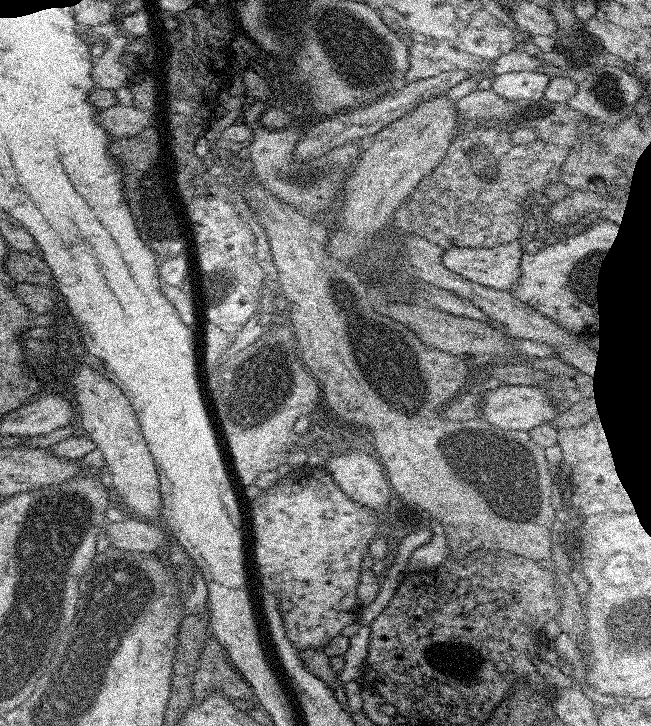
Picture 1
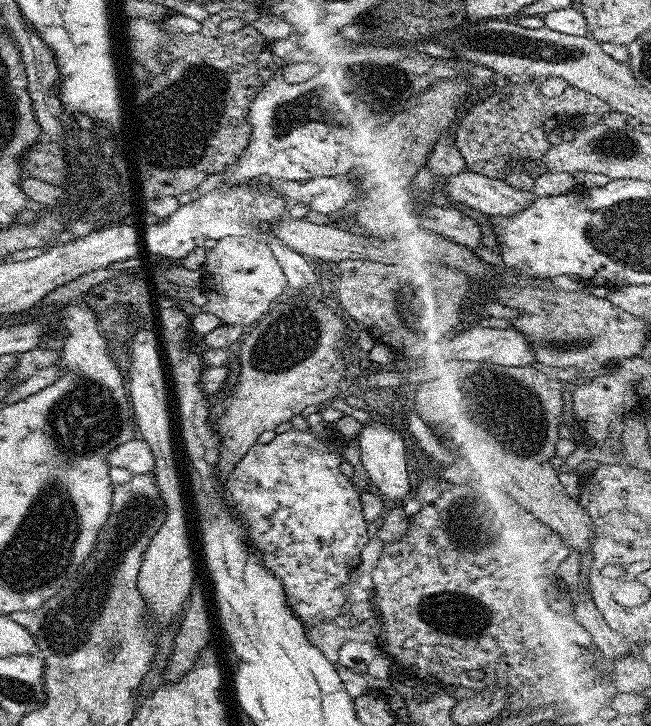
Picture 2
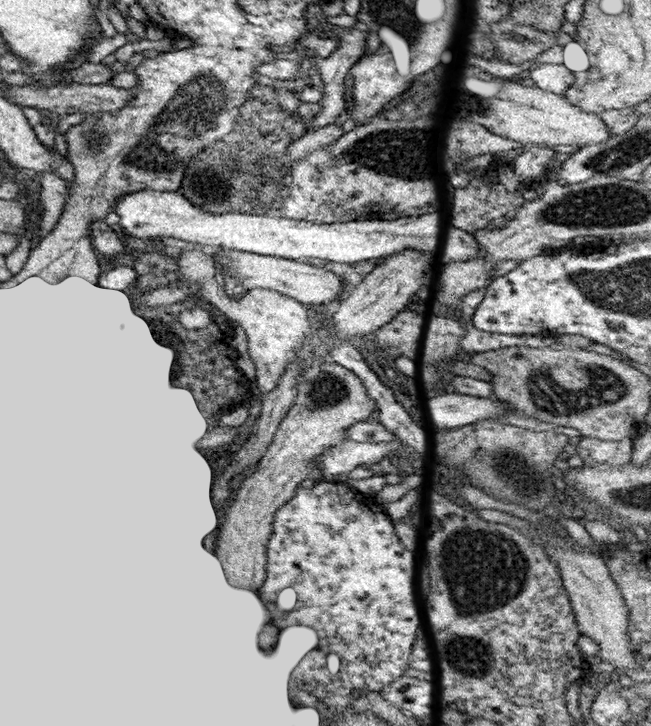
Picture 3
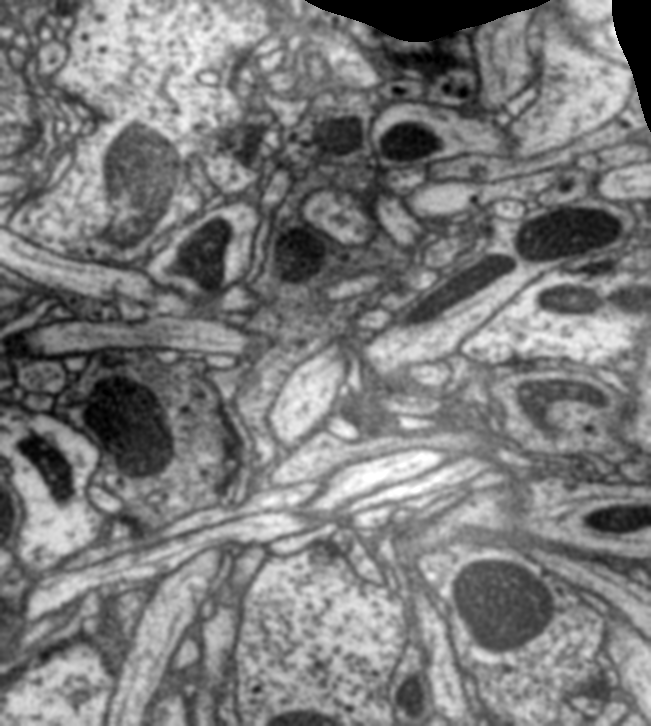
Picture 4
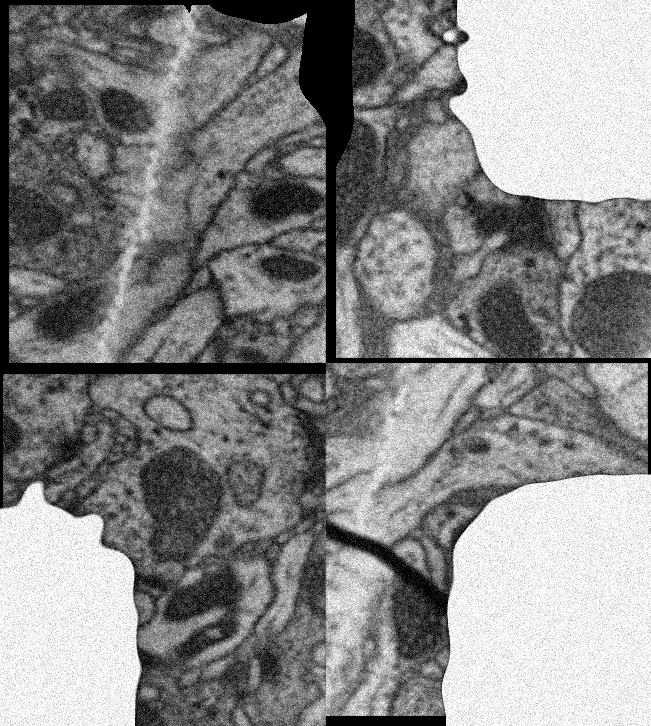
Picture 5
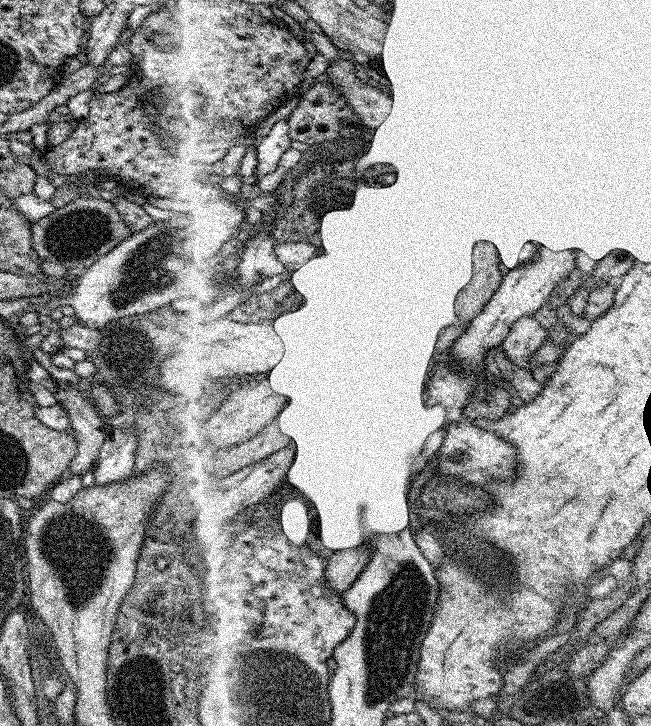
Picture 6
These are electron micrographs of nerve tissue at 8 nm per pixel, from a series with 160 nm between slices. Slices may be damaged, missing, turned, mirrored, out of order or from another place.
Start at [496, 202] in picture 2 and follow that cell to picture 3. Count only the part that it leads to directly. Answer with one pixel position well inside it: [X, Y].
[149, 214]

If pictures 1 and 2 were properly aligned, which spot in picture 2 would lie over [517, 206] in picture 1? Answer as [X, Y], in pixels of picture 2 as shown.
[558, 149]

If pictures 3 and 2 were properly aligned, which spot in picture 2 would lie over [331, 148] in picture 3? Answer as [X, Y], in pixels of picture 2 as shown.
[293, 98]

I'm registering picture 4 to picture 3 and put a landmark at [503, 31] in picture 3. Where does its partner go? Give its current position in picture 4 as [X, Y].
[473, 67]

